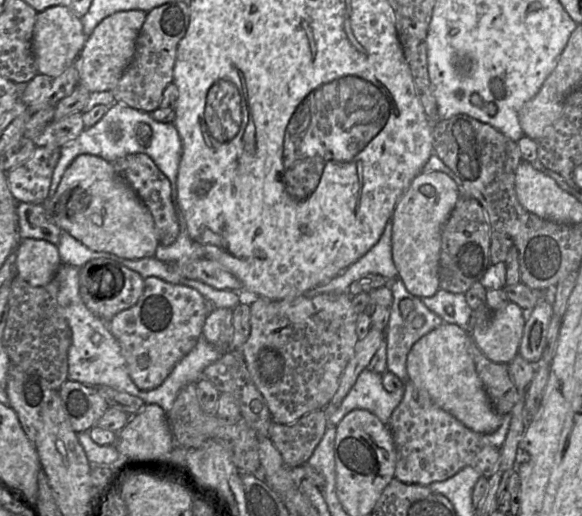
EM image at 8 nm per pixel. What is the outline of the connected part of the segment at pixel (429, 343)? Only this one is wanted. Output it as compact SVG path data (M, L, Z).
M444 322L421 337L407 355L408 379L417 387L425 388L434 404L451 414L470 430L491 434L502 424L503 415L497 413L476 372L470 353L472 339L469 330Z

